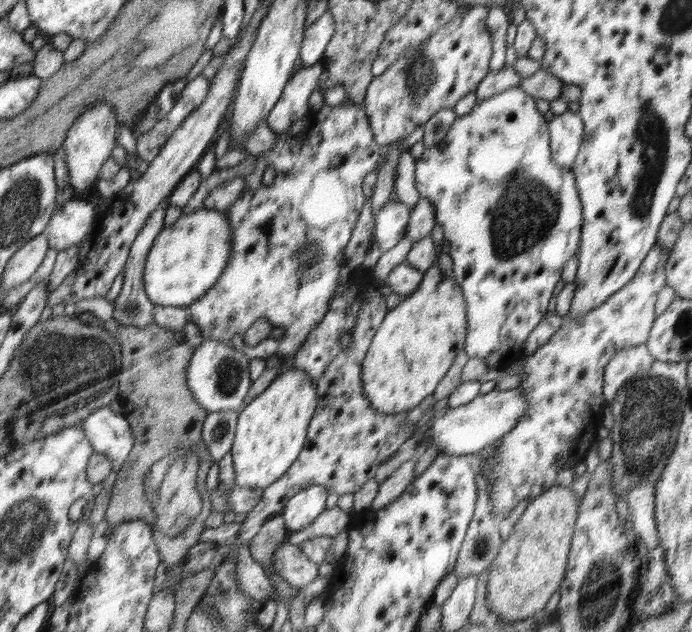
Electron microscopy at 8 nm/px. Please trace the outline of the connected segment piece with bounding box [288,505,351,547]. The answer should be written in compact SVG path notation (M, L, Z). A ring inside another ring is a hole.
M338 505L330 509L325 509L309 526L293 532L288 543L300 547L305 540L318 537L335 537L342 530L348 529L351 522L348 514L349 512L340 509Z

